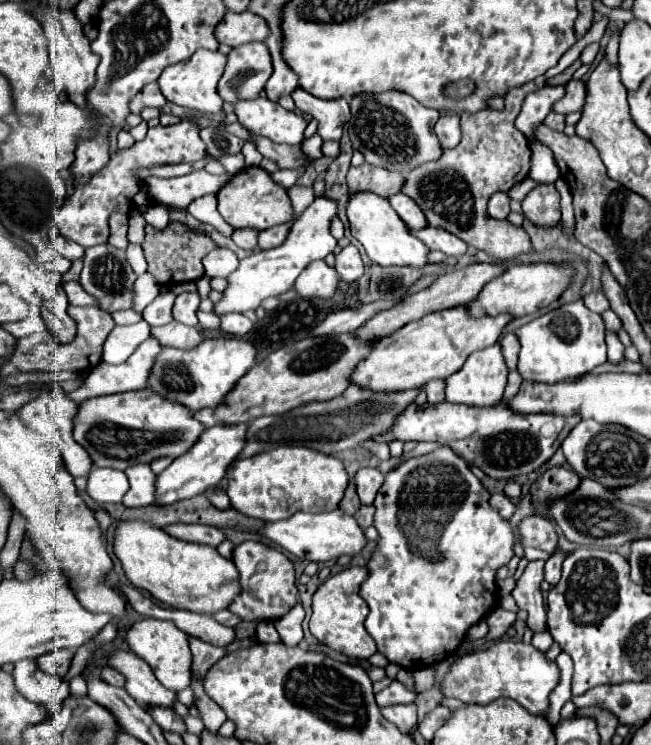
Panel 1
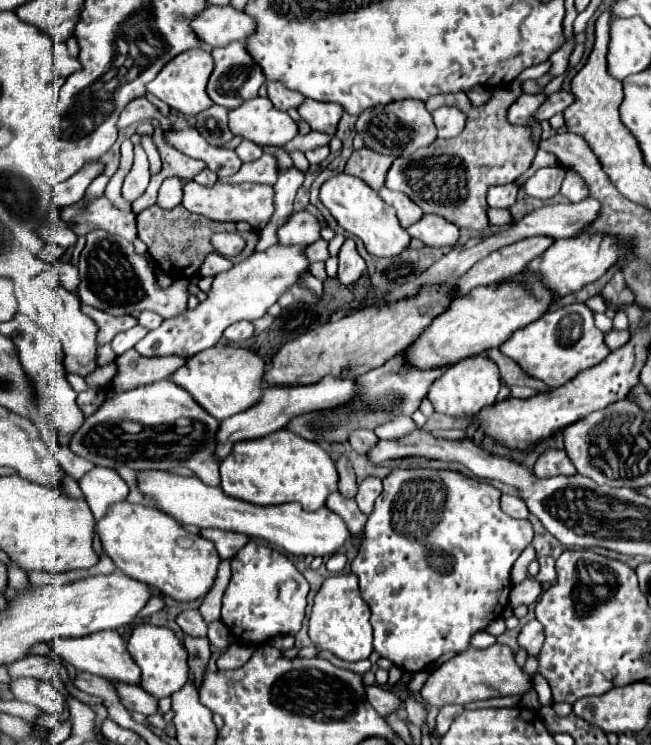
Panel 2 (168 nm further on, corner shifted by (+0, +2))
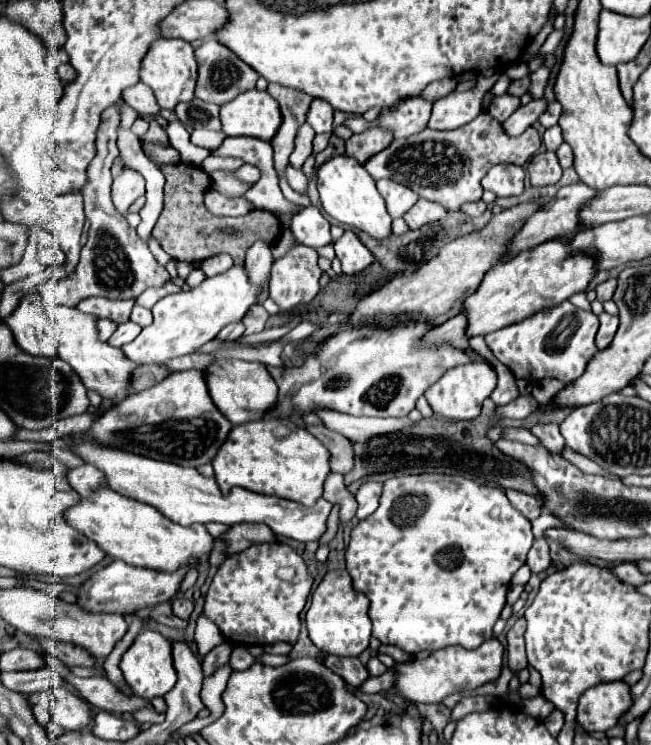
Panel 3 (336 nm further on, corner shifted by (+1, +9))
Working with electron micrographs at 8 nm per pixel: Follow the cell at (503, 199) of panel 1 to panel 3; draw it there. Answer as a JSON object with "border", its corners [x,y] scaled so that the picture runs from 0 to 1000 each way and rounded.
{"border":[[[765,220],[743,236],[740,250],[762,263],[799,263],[805,255],[805,228],[790,220]]]}

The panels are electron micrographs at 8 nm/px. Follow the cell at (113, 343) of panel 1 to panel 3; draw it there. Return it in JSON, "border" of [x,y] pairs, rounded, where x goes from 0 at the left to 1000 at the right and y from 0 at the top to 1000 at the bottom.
{"border":[[[190,432],[190,435],[184,435],[181,438],[181,443],[169,451],[169,456],[166,456],[166,462],[169,464],[175,464],[175,467],[184,467],[184,464],[190,464],[190,462],[197,462],[197,459],[203,459],[212,448],[215,448],[215,438],[209,438],[206,432]]]}

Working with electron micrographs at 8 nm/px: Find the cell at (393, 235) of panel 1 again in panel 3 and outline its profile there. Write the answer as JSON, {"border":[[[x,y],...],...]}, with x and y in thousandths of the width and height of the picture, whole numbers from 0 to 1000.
{"border":[[[513,209],[488,226],[488,258],[495,268],[495,279],[522,301],[535,301],[568,314],[578,322],[590,322],[602,317],[602,293],[593,282],[593,271],[578,255],[575,239],[562,231],[556,220],[535,209]]]}

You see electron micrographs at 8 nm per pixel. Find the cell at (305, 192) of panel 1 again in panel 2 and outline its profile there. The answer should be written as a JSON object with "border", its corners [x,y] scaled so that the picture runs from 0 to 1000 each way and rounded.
{"border":[[[456,283],[429,307],[429,326],[435,329],[478,329],[493,321],[493,299],[484,289],[472,283]]]}

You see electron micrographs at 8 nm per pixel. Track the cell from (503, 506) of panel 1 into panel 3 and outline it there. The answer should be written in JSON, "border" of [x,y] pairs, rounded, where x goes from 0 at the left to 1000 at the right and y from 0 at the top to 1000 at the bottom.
{"border":[[[777,658],[777,666],[780,666],[783,677],[793,685],[799,685],[811,698],[820,698],[820,695],[829,693],[829,687],[833,687],[829,668],[814,666],[814,663],[805,663],[805,660],[796,660],[796,658]]]}

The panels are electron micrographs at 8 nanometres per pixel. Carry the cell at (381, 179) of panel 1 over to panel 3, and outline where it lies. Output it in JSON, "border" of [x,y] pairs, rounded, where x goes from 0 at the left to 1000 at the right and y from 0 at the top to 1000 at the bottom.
{"border":[[[568,172],[556,180],[544,180],[538,188],[531,188],[531,209],[547,212],[556,223],[571,212],[571,207],[581,207],[584,201],[596,199],[602,193],[602,180],[587,172]]]}

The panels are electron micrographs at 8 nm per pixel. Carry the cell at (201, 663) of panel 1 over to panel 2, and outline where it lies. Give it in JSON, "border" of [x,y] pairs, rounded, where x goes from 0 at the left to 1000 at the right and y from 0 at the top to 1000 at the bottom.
{"border":[[[300,817],[278,820],[269,834],[278,842],[278,847],[284,847],[287,852],[296,852],[296,855],[315,855],[318,852],[318,836],[312,834],[309,823]]]}

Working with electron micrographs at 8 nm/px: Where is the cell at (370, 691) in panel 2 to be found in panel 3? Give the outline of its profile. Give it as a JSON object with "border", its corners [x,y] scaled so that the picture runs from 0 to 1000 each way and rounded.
{"border":[[[504,881],[498,891],[507,899],[516,899],[541,923],[553,923],[565,913],[565,899],[550,883],[525,883],[525,881]]]}

